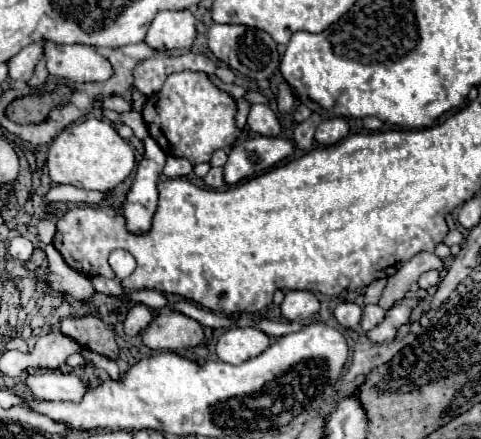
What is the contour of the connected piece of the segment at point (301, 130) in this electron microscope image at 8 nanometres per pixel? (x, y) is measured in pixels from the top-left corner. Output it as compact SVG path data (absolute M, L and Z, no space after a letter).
M313 113L307 121L299 123L293 131L293 137L295 137L295 145L301 149L301 151L309 151L311 145L313 145L313 137L315 137L315 129L317 125L321 123L321 117L317 113Z

